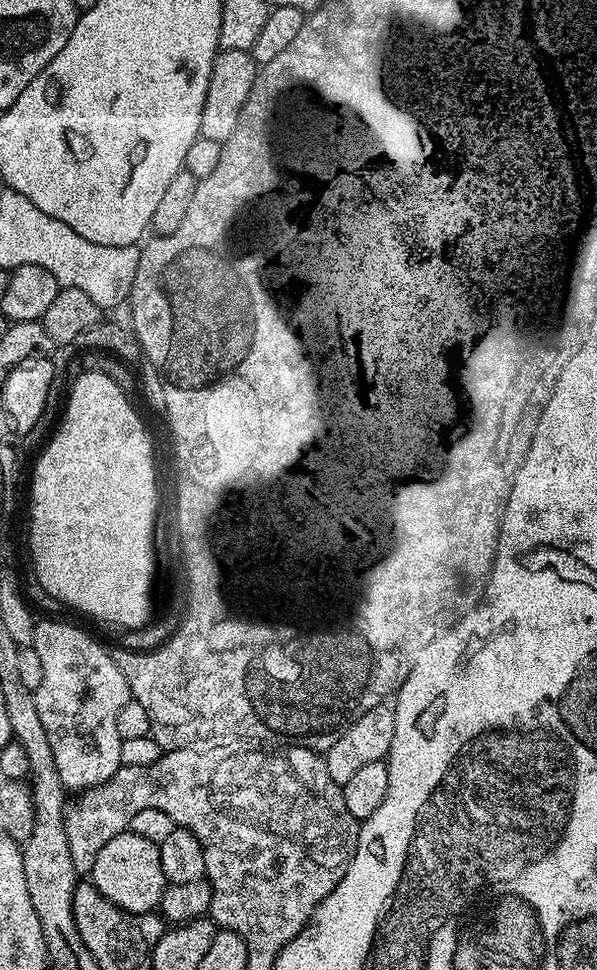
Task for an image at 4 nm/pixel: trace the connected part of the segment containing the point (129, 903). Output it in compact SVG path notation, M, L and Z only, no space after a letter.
M129 831L110 838L110 842L106 842L102 850L98 850L90 879L92 885L106 899L114 902L114 906L118 906L123 912L130 914L156 912L159 909L162 894L169 885L162 870L160 845Z

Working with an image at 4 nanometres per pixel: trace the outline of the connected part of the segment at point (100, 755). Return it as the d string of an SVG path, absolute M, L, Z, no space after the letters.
M37 619L30 647L42 661L42 686L38 686L35 691L36 705L42 726L46 730L46 738L50 738L50 750L54 750L54 766L58 766L60 781L73 794L99 788L122 766L118 710L122 710L122 706L126 706L130 698L126 678L107 647L104 649L90 633L83 632L64 620Z

